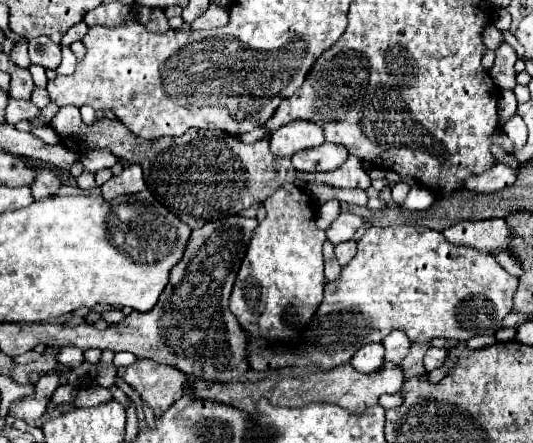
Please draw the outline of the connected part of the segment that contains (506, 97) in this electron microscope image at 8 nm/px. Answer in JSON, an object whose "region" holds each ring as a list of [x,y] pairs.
{"region":[[[503,91],[501,93],[501,123],[499,125],[503,125],[515,113],[515,109],[517,109],[517,101],[515,101],[513,91]]]}

